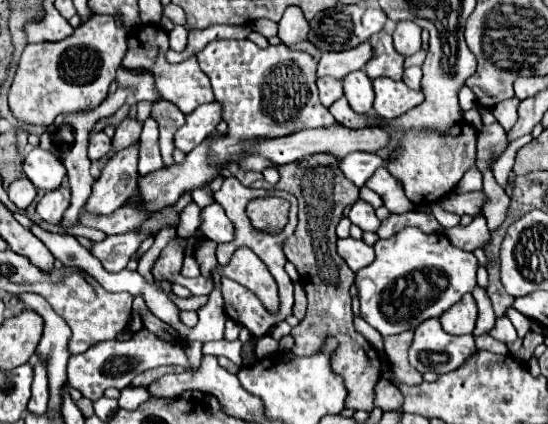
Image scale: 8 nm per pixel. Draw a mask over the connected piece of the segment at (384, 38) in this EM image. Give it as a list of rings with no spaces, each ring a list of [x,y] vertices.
[[[381,30],[379,34],[373,34],[373,38],[369,42],[371,42],[375,54],[365,66],[367,76],[369,78],[387,76],[387,78],[393,78],[393,80],[403,80],[405,58],[393,48],[391,34],[387,30]]]

